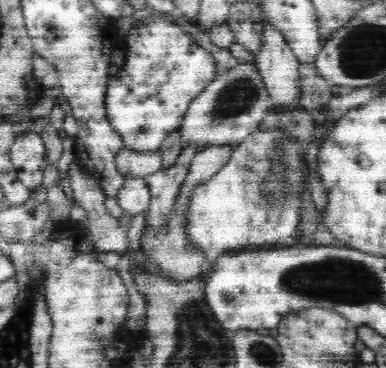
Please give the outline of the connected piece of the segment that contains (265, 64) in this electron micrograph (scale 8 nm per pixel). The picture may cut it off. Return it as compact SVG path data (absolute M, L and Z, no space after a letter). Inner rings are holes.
M262 27L257 68L273 103L287 105L301 97L301 63L279 31Z

